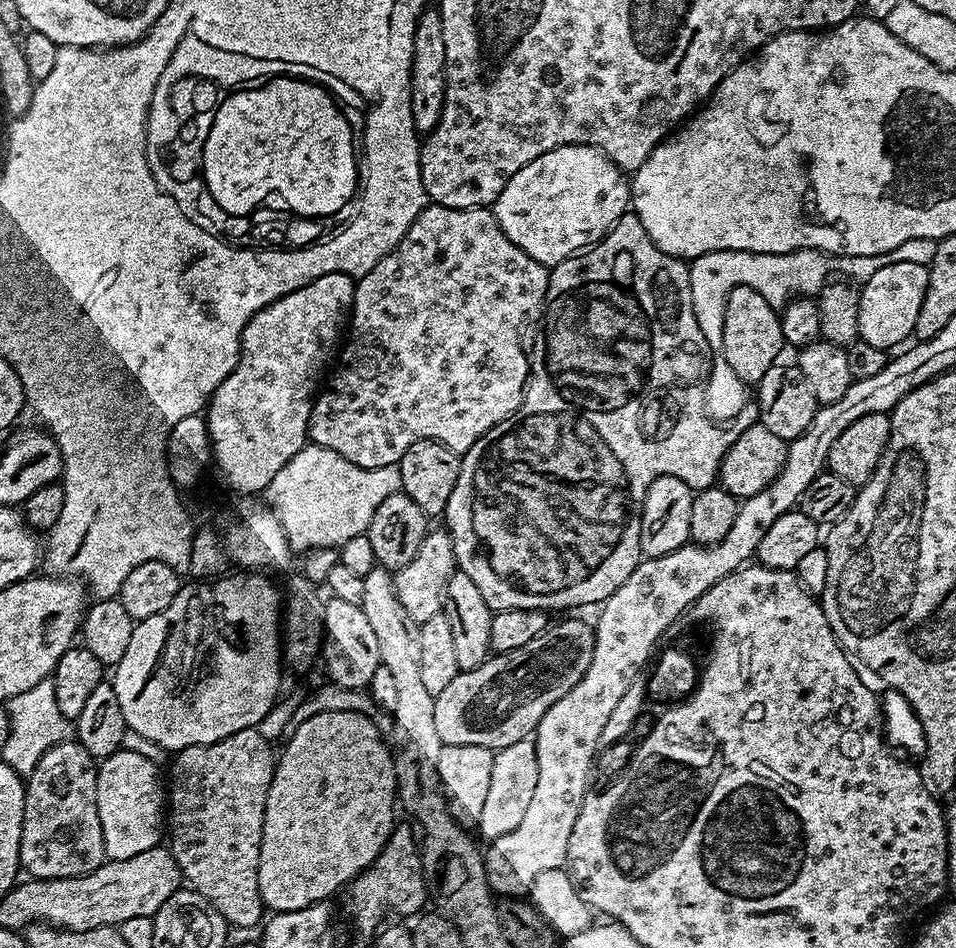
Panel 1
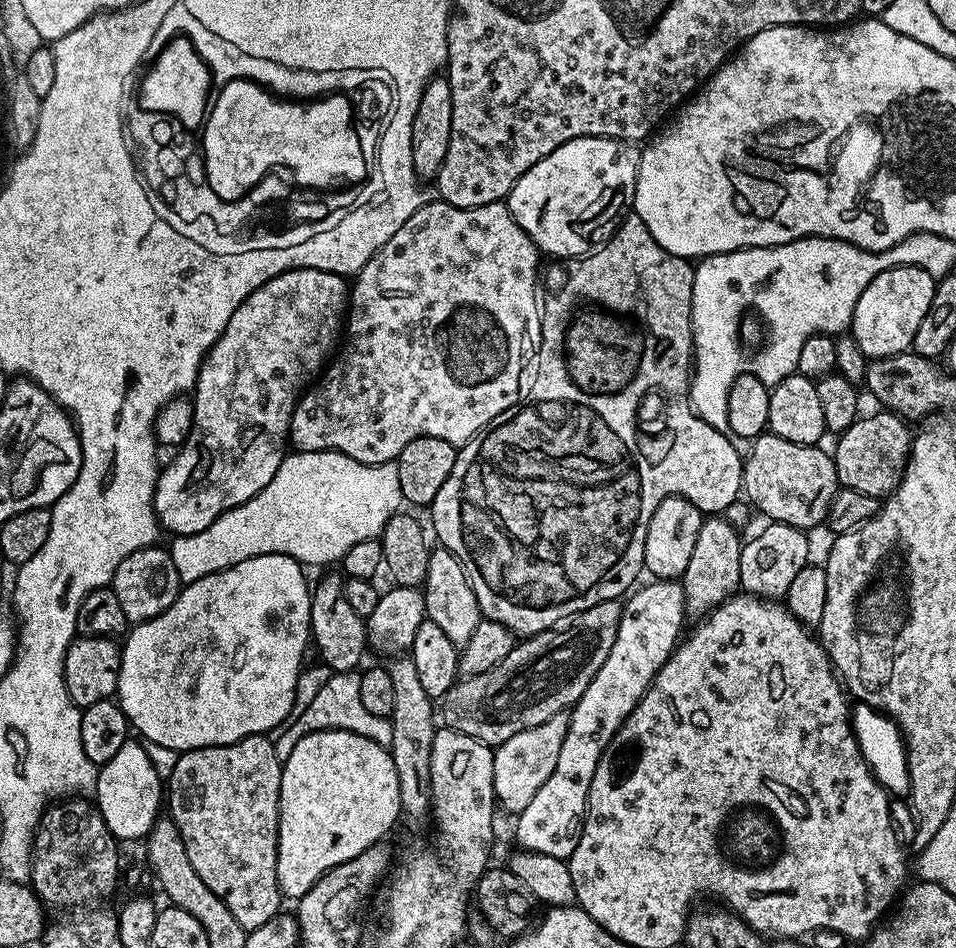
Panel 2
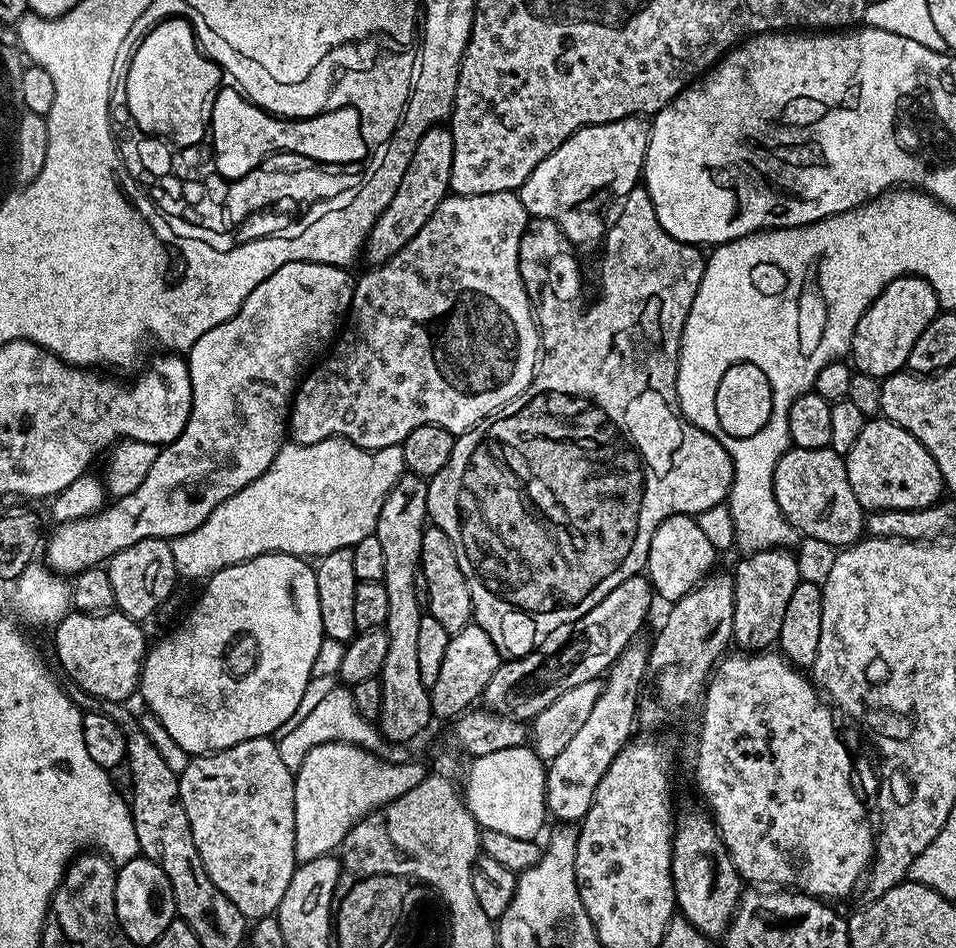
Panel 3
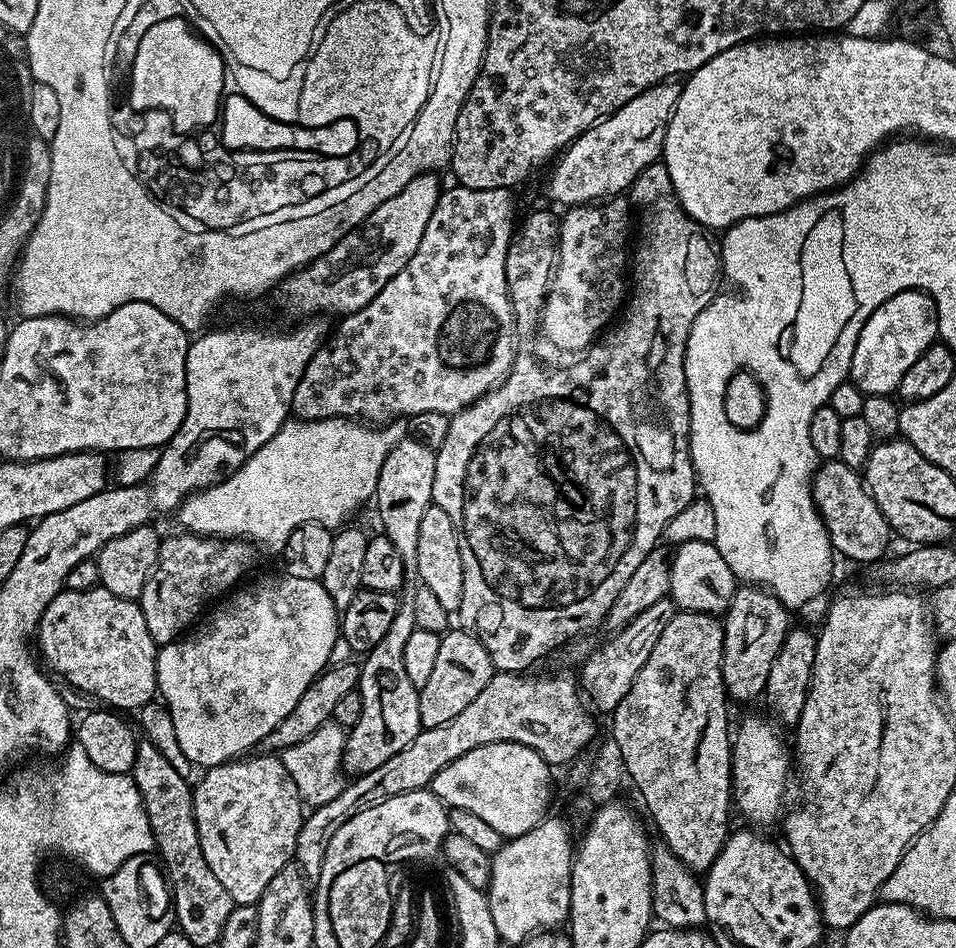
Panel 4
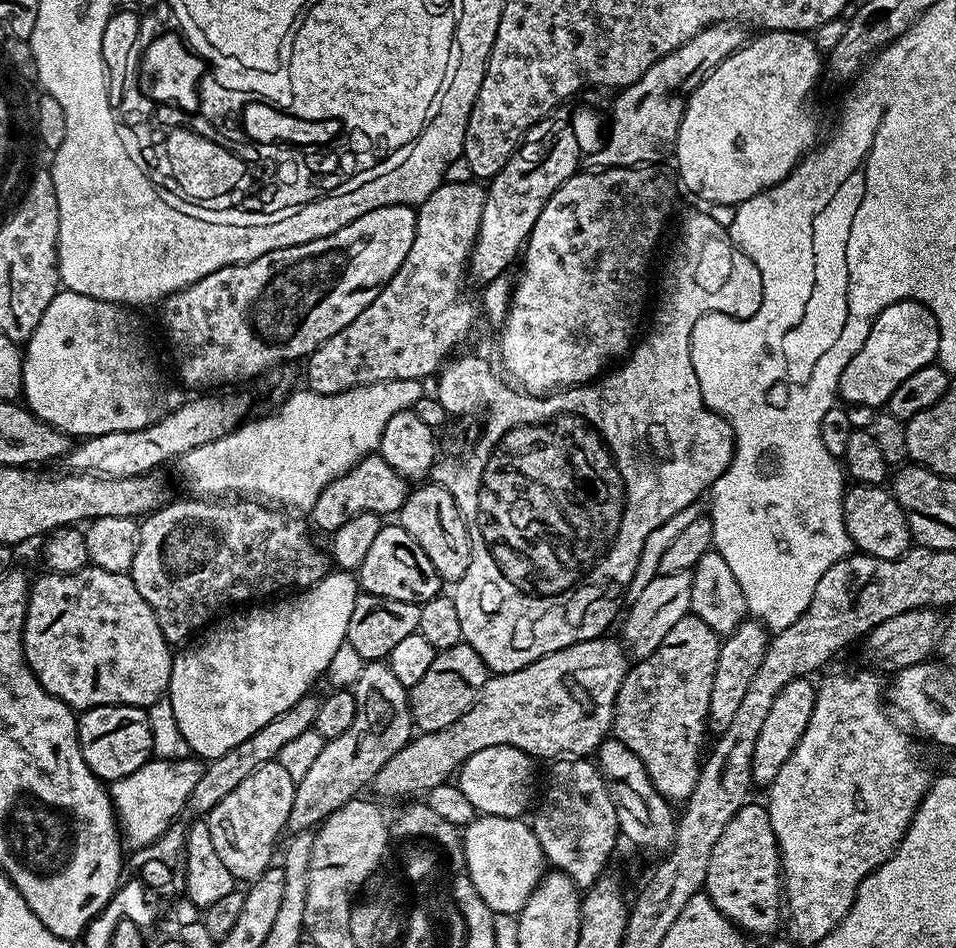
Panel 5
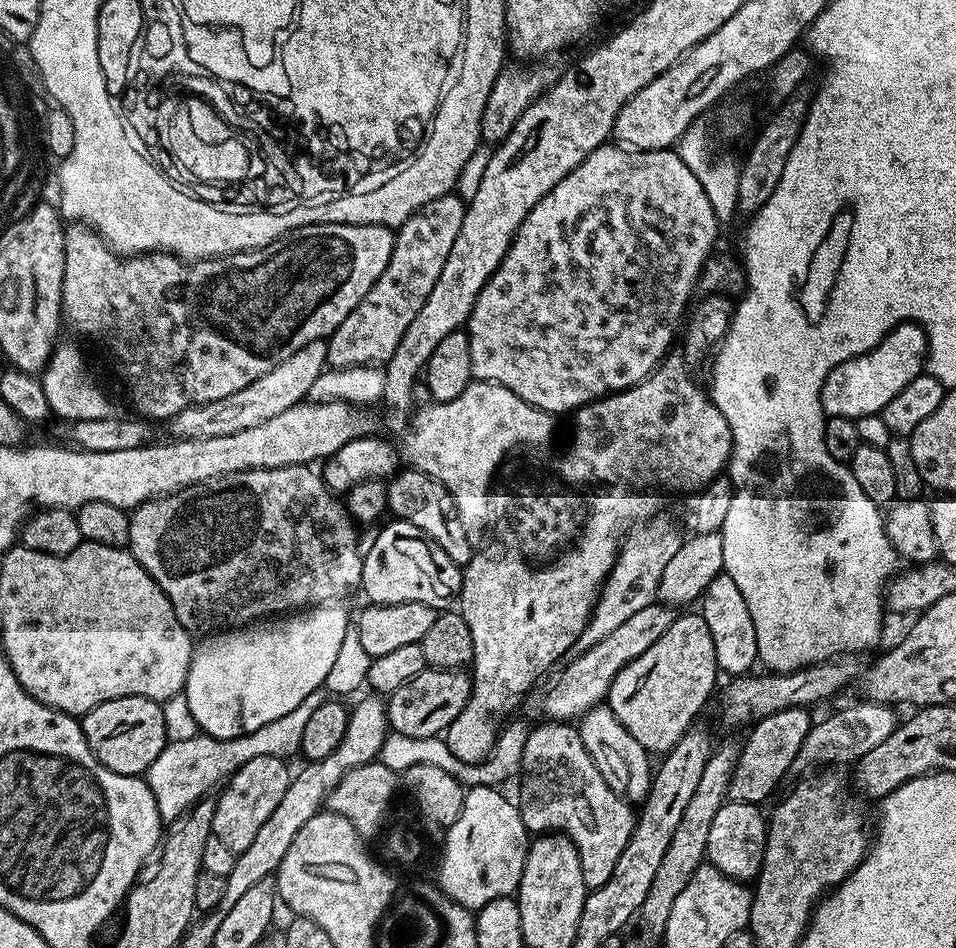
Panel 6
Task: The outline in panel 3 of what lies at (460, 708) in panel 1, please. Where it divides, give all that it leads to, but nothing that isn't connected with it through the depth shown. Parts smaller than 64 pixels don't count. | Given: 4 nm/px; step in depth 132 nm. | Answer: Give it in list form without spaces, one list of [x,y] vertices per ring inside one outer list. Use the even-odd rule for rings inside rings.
[[[641,574],[626,578],[622,586],[614,586],[594,610],[587,612],[582,618],[578,618],[573,624],[558,626],[554,634],[547,636],[533,652],[525,656],[508,658],[501,663],[500,669],[490,678],[482,697],[482,704],[487,711],[495,712],[498,716],[508,716],[512,720],[530,722],[554,698],[559,698],[561,694],[566,694],[566,690],[574,690],[574,686],[582,686],[582,682],[600,680],[607,673],[614,661],[623,654],[628,645],[637,639],[640,627],[644,624],[644,619],[648,616],[648,611],[652,608],[654,593],[652,584],[648,581],[647,575]]]

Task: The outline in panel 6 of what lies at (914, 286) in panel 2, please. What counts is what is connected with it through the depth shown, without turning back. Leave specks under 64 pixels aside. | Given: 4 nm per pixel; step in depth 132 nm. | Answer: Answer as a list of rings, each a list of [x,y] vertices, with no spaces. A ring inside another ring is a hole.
[[[911,322],[898,325],[866,354],[850,358],[830,370],[820,391],[825,417],[837,416],[857,421],[863,416],[883,413],[886,405],[925,371],[927,358],[928,339],[923,328]]]

